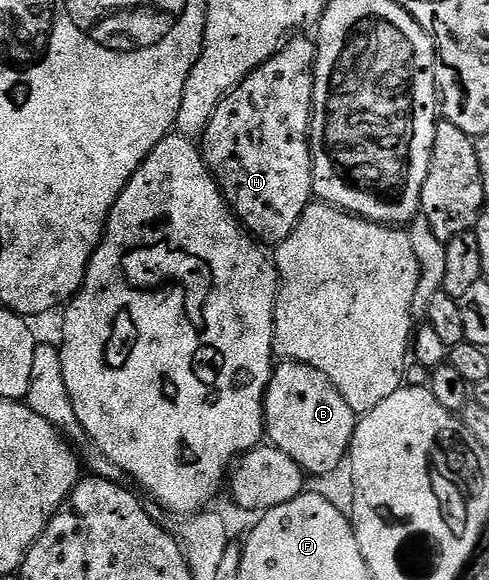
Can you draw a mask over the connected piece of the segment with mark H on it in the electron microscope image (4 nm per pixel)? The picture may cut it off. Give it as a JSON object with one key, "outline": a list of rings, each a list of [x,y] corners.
{"outline":[[[304,35],[289,37],[275,55],[266,59],[239,87],[220,100],[199,142],[200,152],[204,155],[208,170],[219,183],[220,192],[228,200],[228,205],[240,220],[240,224],[257,242],[269,245],[268,247],[278,246],[288,238],[314,197],[310,126],[316,43],[311,36],[300,36]]]}

